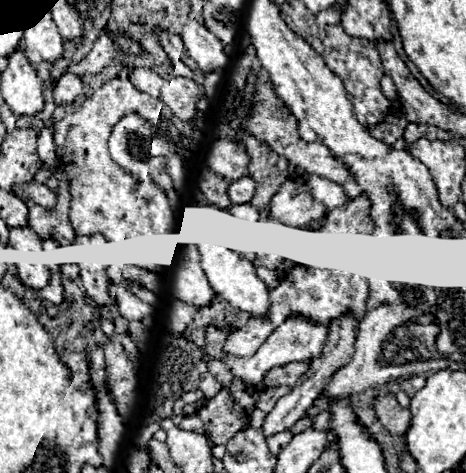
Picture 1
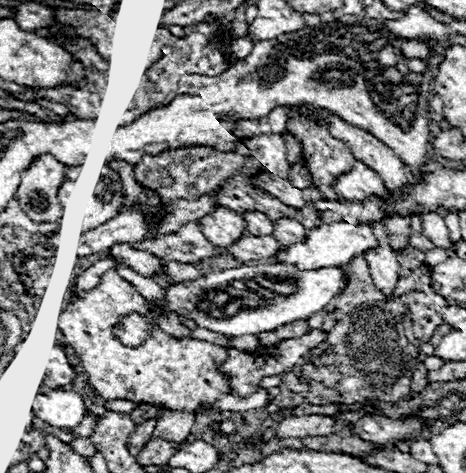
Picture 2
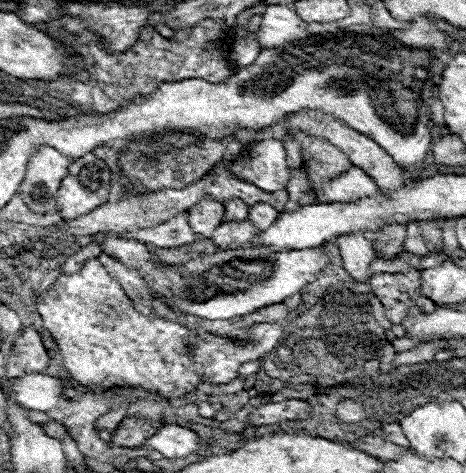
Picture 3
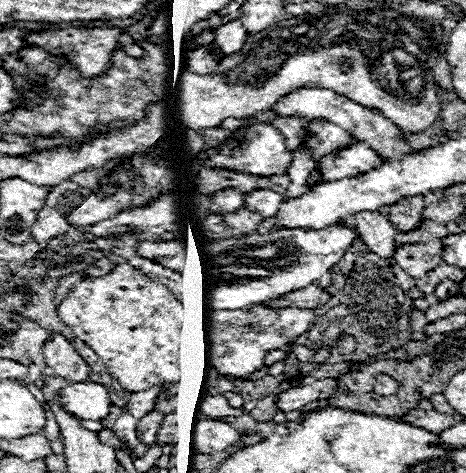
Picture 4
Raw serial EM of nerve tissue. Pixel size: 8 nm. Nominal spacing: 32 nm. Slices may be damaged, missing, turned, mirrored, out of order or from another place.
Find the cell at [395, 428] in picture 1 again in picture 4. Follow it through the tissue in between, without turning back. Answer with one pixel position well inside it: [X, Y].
[457, 116]

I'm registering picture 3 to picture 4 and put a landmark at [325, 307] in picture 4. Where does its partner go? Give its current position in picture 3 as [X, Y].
[292, 326]

